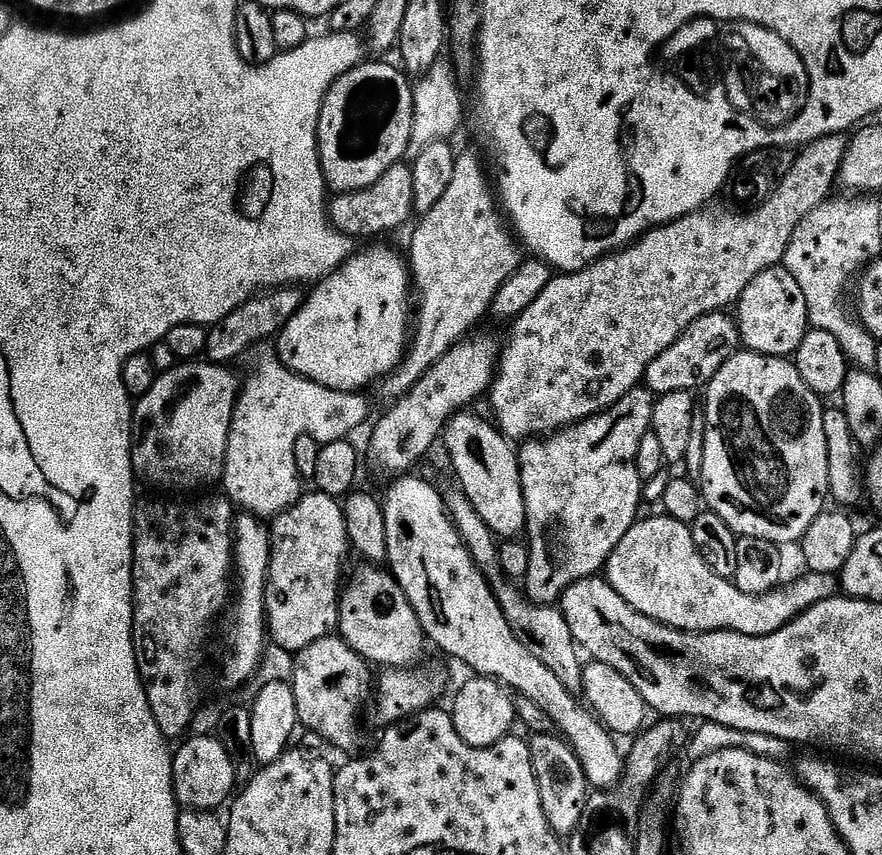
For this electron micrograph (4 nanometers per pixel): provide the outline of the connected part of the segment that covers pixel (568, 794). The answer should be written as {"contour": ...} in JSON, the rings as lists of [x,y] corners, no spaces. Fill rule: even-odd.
{"contour":[[[559,735],[531,737],[532,765],[536,781],[542,794],[542,808],[553,832],[561,838],[568,838],[577,831],[580,819],[588,808],[590,783],[580,760],[567,740]],[[576,828],[576,829],[575,829]]]}

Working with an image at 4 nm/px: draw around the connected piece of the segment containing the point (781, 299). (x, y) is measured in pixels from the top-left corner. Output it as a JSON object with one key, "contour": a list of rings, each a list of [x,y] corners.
{"contour":[[[783,266],[769,268],[754,278],[753,288],[741,297],[738,333],[743,347],[765,358],[795,357],[808,338],[808,307],[802,286]]]}

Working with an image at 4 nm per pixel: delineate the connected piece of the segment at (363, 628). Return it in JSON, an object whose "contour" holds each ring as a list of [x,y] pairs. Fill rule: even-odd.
{"contour":[[[376,572],[368,576],[364,584],[343,593],[339,601],[339,631],[343,639],[351,645],[359,656],[376,664],[389,666],[412,666],[420,660],[420,649],[426,645],[424,628],[418,622],[418,614],[414,612],[400,584],[393,577],[386,578]],[[384,588],[384,592],[382,591]]]}

